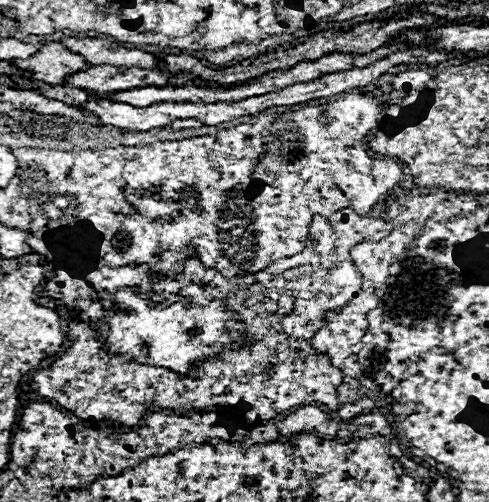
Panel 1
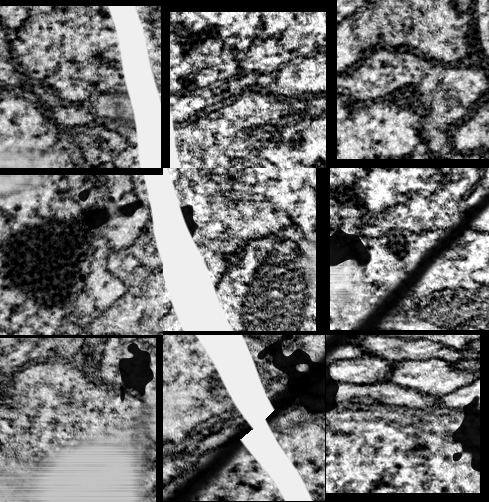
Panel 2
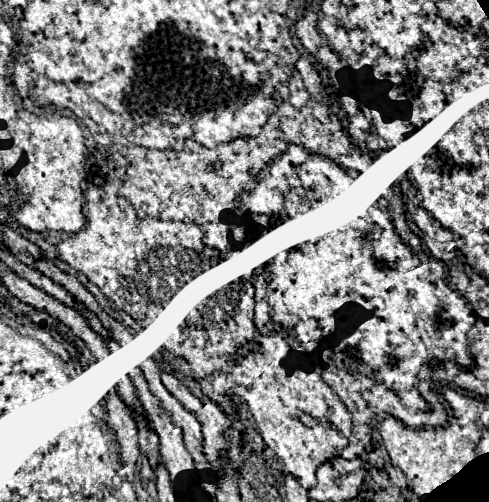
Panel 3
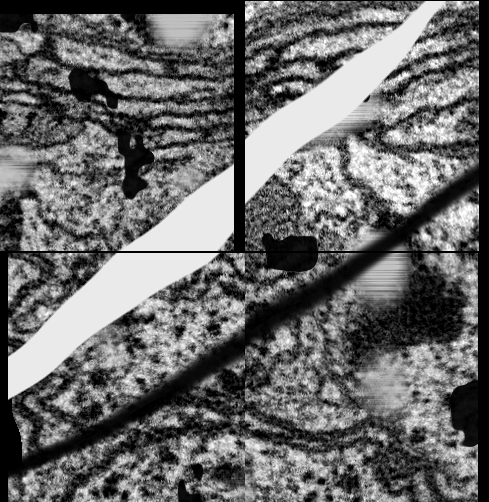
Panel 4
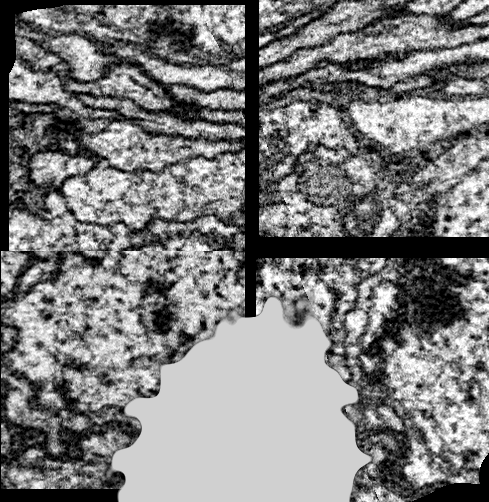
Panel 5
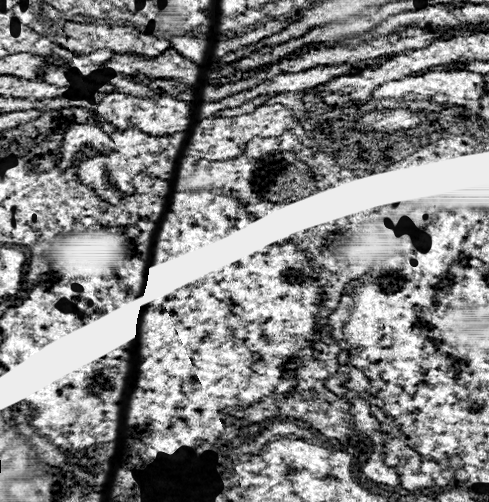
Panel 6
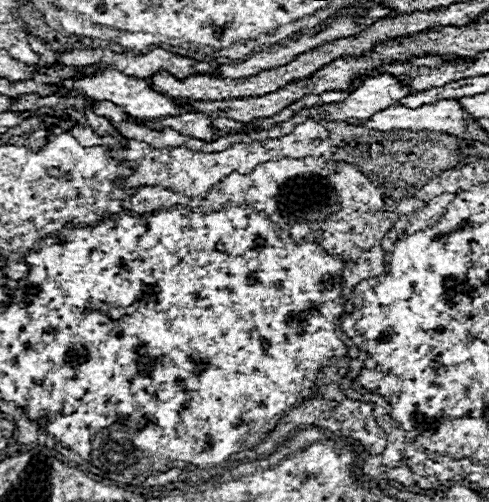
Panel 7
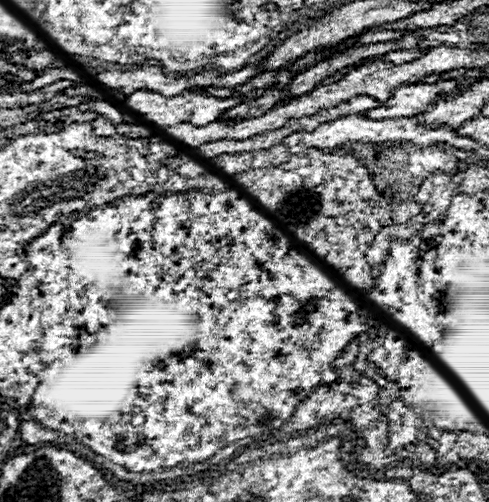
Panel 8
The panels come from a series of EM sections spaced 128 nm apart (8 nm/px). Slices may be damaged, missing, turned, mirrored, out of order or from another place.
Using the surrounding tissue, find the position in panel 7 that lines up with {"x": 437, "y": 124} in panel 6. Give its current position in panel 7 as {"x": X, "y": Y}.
{"x": 456, "y": 148}

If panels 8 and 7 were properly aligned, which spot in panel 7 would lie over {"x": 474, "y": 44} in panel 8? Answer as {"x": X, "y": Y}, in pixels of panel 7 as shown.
{"x": 479, "y": 39}

